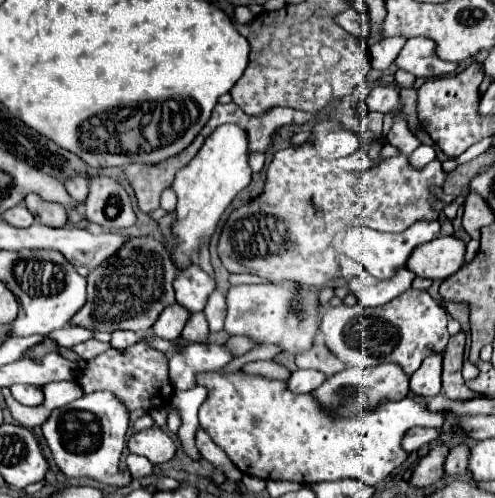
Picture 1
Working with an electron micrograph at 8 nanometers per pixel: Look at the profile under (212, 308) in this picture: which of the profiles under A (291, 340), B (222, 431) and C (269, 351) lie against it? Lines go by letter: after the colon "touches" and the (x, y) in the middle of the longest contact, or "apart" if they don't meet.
A: touches (226, 312)
B: apart
C: apart

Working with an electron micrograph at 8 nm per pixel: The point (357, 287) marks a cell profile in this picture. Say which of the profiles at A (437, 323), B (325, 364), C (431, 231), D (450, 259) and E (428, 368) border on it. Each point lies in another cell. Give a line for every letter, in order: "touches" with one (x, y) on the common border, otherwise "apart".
A: touches (386, 302)
B: apart
C: touches (381, 279)
D: touches (411, 271)
E: apart

